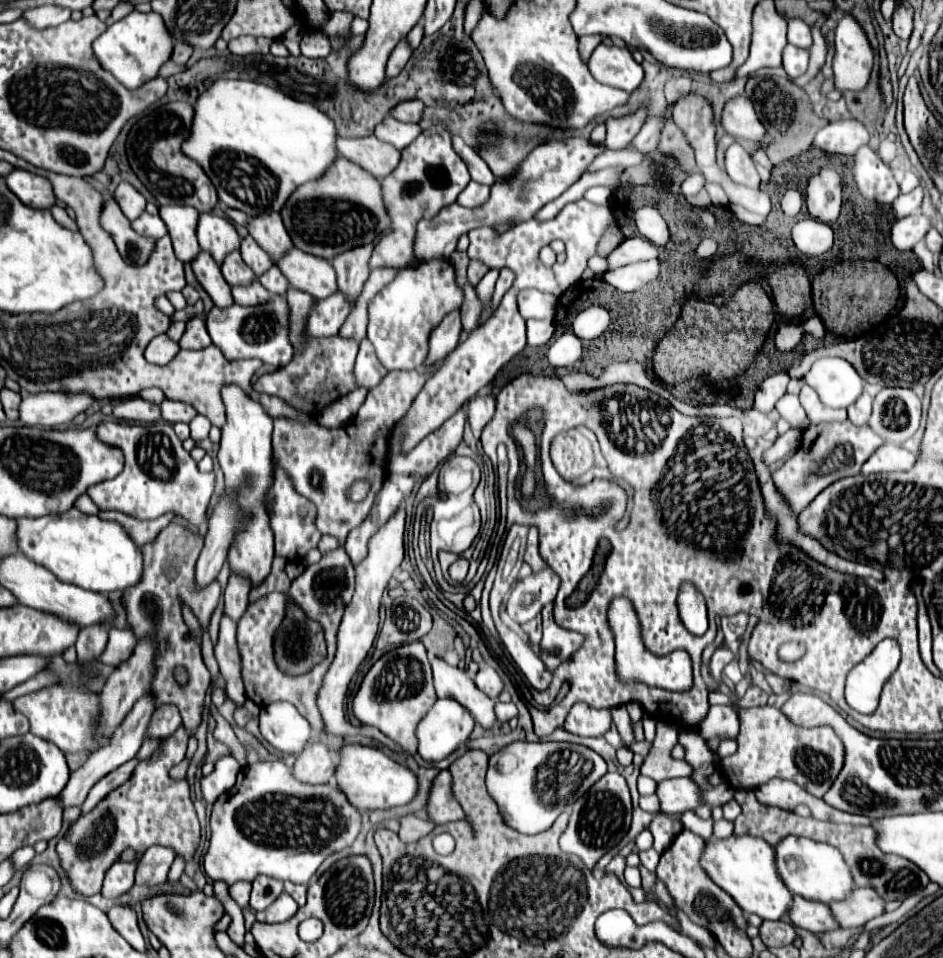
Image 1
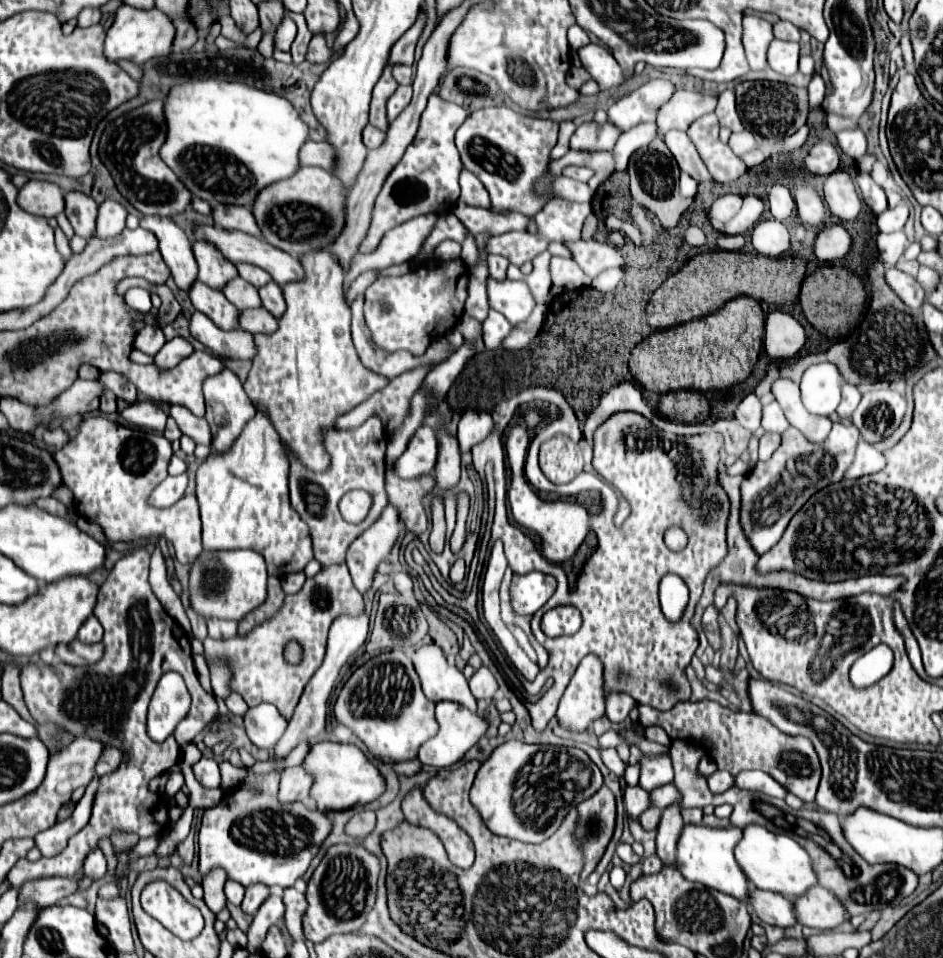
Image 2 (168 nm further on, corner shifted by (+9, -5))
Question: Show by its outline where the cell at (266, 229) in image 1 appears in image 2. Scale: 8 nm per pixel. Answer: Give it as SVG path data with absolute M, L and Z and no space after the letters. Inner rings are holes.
M215 204L211 210L211 218L213 218L215 226L221 226L225 230L241 230L241 232L261 238L261 230L259 230L251 210L245 206Z

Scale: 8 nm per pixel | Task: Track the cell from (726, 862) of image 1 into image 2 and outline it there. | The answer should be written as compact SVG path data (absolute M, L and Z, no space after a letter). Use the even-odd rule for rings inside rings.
M685 824L677 840L677 868L689 882L699 882L733 898L747 900L749 882L733 856L735 842L741 840L741 828L709 828L705 824Z

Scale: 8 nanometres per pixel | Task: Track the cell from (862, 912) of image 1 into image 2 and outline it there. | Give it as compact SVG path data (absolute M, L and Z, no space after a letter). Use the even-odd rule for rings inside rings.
M811 886L805 894L797 896L793 900L793 908L799 924L819 930L831 930L847 918L841 902L821 886Z

